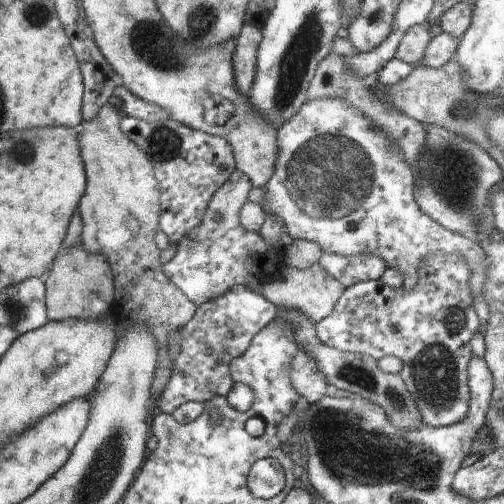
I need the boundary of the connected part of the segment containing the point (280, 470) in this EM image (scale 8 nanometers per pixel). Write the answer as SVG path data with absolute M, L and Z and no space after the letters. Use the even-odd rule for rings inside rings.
M264 457L250 467L247 476L250 492L257 499L271 499L285 487L285 469L279 459Z

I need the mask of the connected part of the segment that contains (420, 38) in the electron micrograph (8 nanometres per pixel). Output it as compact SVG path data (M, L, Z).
M414 25L406 31L394 56L404 69L420 64L433 33L424 25Z

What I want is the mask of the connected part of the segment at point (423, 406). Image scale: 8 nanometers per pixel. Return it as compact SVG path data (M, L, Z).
M436 251L422 259L419 265L419 279L410 291L393 289L383 282L364 281L346 287L334 310L315 323L318 338L329 347L340 352L348 351L370 355L374 360L383 355L398 357L403 362L399 376L418 407L421 422L433 427L449 427L460 422L469 411L469 386L467 368L473 357L471 338L482 328L473 307L473 296L469 287L472 276L470 267L463 256L447 255Z

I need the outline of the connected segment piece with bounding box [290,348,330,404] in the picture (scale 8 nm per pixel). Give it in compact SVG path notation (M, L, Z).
M300 348L292 359L290 376L296 392L307 398L310 404L329 393L330 385L317 363Z

